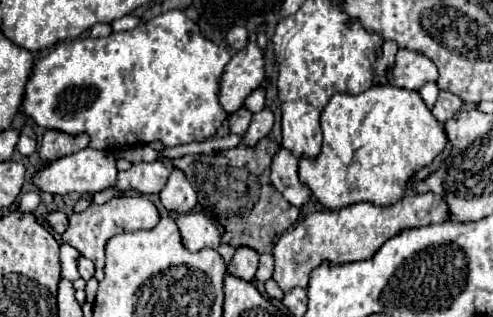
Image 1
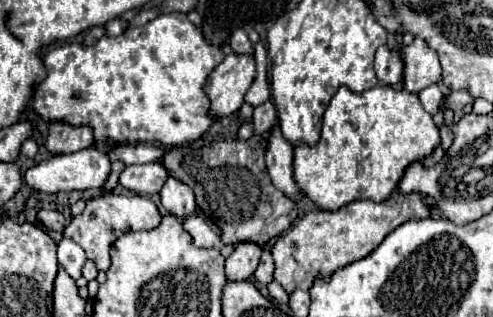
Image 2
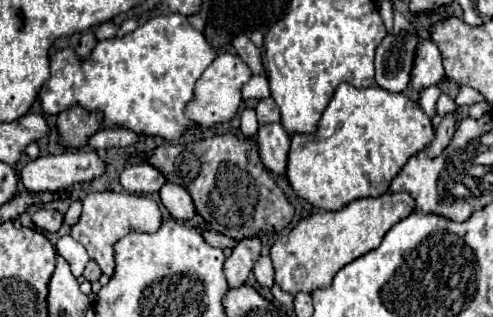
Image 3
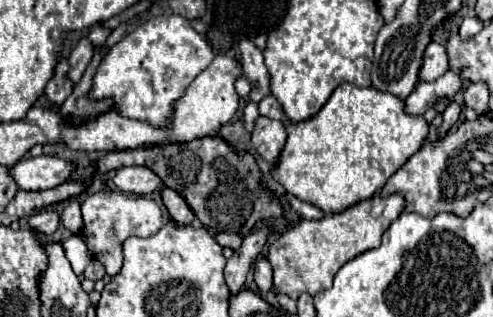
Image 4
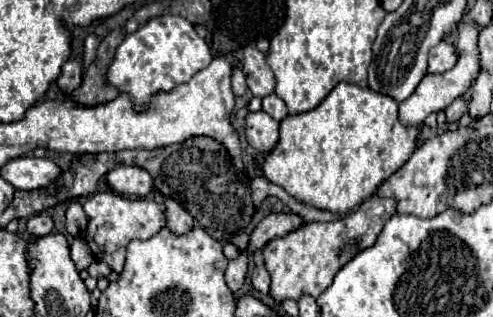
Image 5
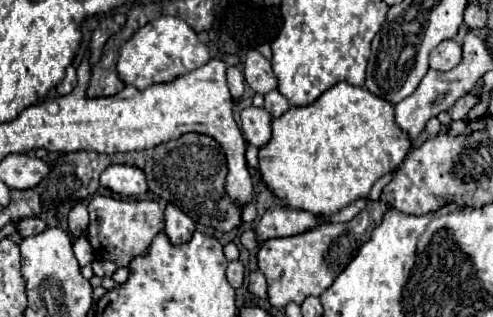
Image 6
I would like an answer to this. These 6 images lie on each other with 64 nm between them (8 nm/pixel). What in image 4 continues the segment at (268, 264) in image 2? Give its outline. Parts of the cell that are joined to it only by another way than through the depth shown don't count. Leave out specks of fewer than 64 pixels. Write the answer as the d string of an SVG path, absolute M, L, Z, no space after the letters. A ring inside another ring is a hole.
M258 260L254 266L254 282L260 292L272 290L272 266L268 260Z

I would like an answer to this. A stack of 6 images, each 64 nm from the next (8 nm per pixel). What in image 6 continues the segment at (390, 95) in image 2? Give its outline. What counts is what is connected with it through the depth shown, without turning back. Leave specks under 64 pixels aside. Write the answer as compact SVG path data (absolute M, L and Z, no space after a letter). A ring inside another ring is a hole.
M340 82L340 84L332 86L330 90L326 90L326 92L324 92L320 98L316 98L312 104L308 104L308 106L294 106L294 108L290 108L288 112L284 112L284 116L272 118L272 136L270 136L268 144L264 144L264 146L260 148L260 152L258 152L258 170L260 170L262 182L266 184L266 188L268 188L284 206L296 208L296 210L308 210L308 212L312 212L312 214L324 214L324 216L328 216L328 214L340 212L344 206L348 206L348 204L354 202L356 198L368 196L372 184L374 184L380 176L388 174L390 170L396 170L396 168L402 164L402 160L406 158L408 150L410 150L408 136L394 124L394 106L392 106L390 102L386 102L386 100L370 94L366 88L358 88L358 86L352 86L352 84L348 84L348 82Z

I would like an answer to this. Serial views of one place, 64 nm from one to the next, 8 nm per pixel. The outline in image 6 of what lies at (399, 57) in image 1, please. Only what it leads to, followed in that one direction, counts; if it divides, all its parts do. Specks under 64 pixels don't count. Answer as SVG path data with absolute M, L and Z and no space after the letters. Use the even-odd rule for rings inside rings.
M444 40L430 54L430 68L434 70L452 70L462 60L462 44L456 40Z

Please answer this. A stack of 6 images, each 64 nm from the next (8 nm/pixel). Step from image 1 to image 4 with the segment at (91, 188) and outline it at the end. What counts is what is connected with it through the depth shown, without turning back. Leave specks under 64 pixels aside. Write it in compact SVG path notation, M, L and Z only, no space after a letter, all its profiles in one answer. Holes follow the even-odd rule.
M56 156L24 158L10 166L10 176L22 190L48 190L70 178L74 166Z

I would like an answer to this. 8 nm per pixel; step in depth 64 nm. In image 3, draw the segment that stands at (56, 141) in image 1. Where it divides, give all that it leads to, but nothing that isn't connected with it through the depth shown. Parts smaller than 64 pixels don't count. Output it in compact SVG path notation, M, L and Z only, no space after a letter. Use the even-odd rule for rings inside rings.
M72 106L58 114L56 128L64 146L84 146L88 136L100 128L102 112L88 112L80 106Z

